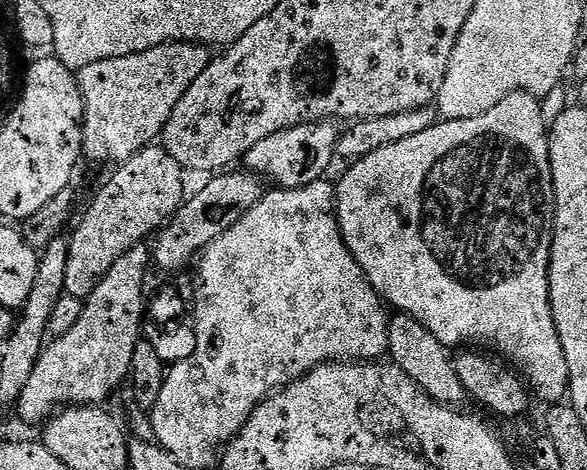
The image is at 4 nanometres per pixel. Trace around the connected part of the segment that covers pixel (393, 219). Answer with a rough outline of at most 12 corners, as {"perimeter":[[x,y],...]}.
{"perimeter":[[456,118],[337,182],[349,252],[441,344],[568,397],[551,162]]}

